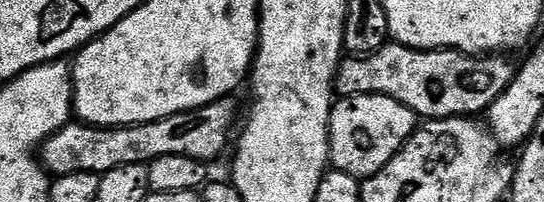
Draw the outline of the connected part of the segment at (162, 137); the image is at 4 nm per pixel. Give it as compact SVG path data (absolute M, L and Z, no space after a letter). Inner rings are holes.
M225 97L193 111L183 111L133 127L91 127L89 123L70 121L40 144L40 166L52 177L70 173L94 173L102 176L110 169L118 169L118 165L149 164L158 157L170 157L170 153L175 153L178 157L194 157L211 164L212 159L218 158L227 147L229 150L230 140L233 138L232 126L236 123L234 100L235 98Z

